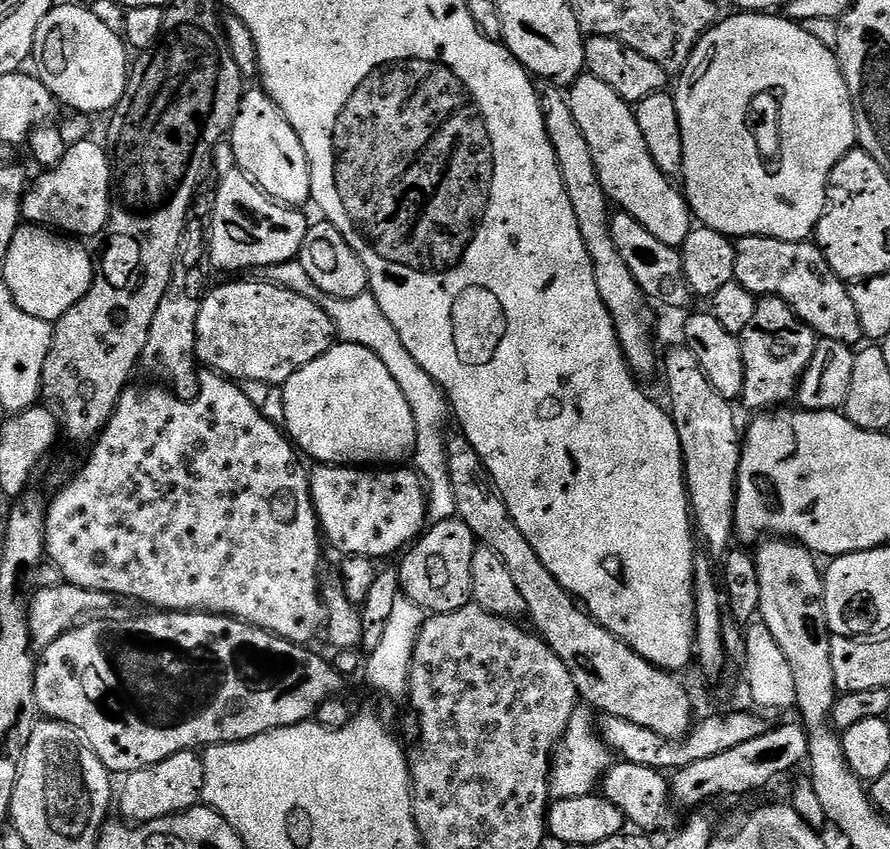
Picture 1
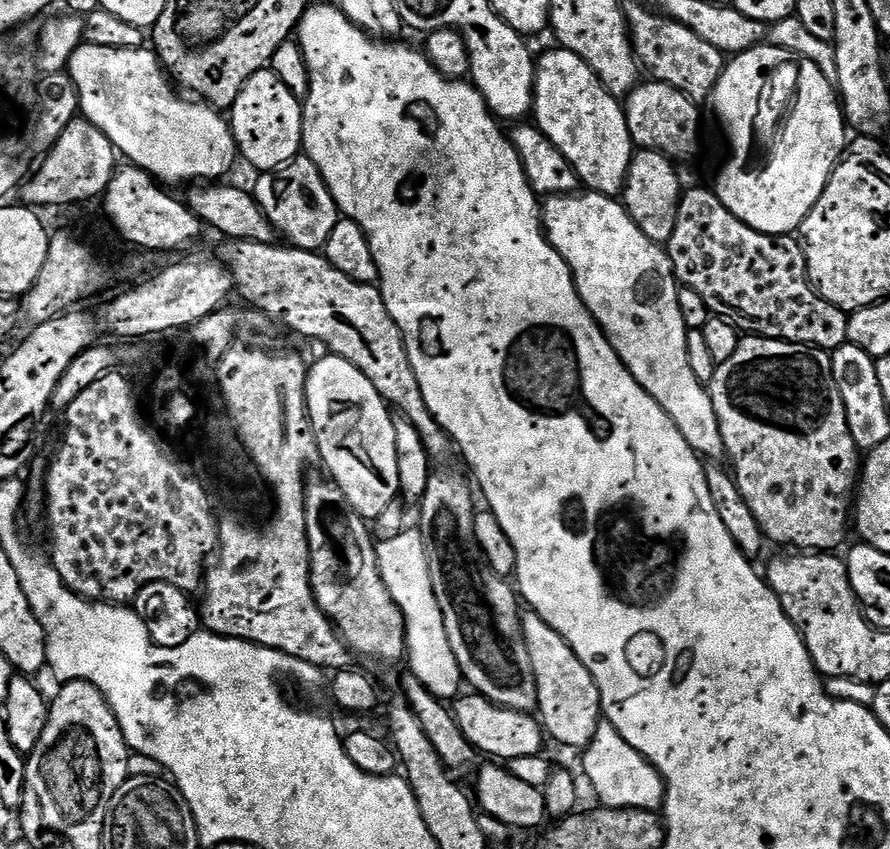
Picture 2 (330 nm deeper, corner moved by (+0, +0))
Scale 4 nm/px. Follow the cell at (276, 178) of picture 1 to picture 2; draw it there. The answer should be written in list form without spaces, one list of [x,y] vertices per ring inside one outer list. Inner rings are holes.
[[[274,71],[254,74],[246,86],[242,86],[242,94],[238,94],[230,109],[230,123],[243,163],[245,160],[250,167],[257,168],[257,173],[275,172],[301,155],[304,142],[302,100]]]

